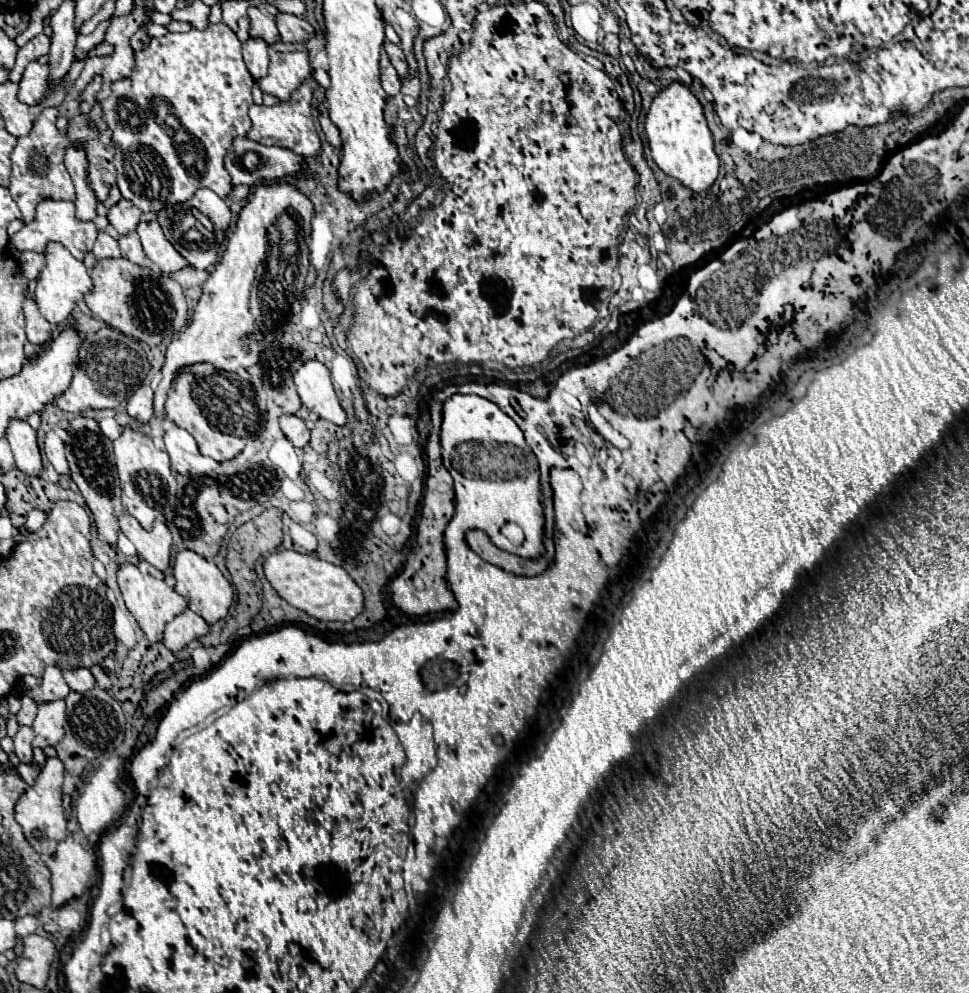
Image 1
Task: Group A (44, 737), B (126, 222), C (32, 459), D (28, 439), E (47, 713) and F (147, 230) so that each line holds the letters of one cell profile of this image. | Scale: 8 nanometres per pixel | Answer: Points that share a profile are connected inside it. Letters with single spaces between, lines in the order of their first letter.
A E
B
C D
F

